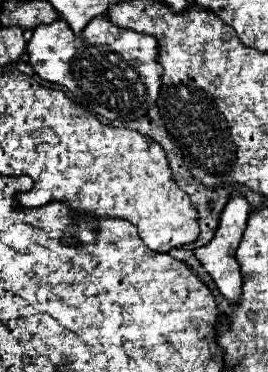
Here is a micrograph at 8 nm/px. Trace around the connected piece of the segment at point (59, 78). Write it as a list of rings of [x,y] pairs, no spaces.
[[[94,18],[84,28],[84,36],[74,36],[64,20],[34,28],[28,42],[28,62],[42,80],[60,84],[68,92],[78,92],[78,102],[104,124],[116,120],[134,122],[146,116],[162,84],[154,36],[122,30],[108,18]]]

